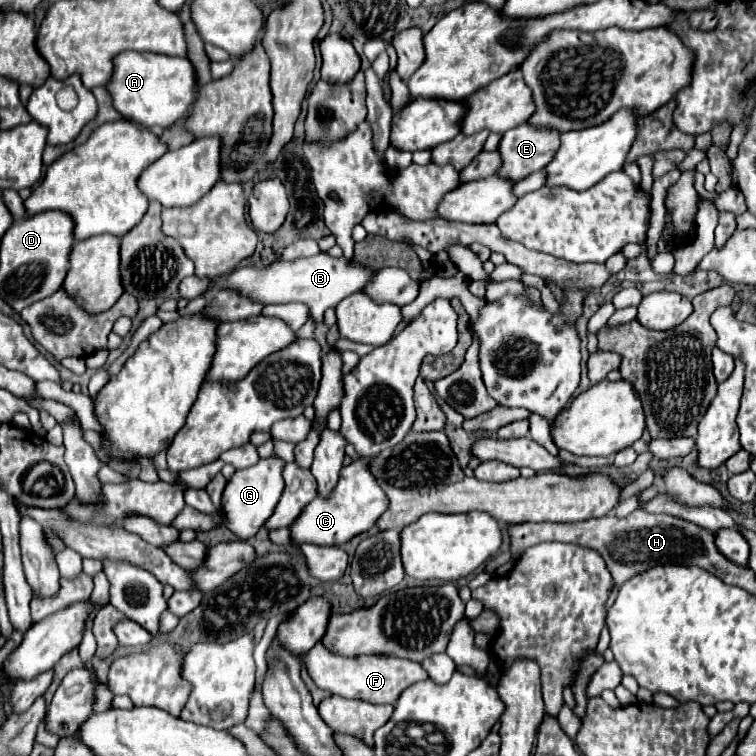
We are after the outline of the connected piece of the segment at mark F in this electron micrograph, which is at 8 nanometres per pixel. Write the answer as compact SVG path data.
M320 642L302 658L316 686L330 690L332 694L344 698L358 698L370 704L396 704L400 692L410 684L428 678L422 664L398 658L398 656L358 656L358 658L342 658L330 650L326 650Z

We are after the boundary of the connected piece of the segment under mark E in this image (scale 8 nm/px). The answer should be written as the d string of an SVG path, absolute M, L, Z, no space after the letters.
M528 124L508 130L498 146L502 166L498 176L518 182L532 172L542 170L556 154L560 146L560 134L554 130L540 130Z

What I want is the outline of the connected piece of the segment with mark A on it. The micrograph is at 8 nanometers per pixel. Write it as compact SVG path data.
M120 52L114 58L114 76L108 84L108 92L116 110L132 122L144 122L166 128L178 122L186 110L198 100L198 84L194 66L188 58L150 54L150 52Z

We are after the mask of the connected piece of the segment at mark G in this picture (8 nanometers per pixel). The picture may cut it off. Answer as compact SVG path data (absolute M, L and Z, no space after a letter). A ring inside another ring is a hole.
M262 458L256 466L250 466L248 470L236 470L234 476L228 480L224 496L222 496L222 518L228 530L232 530L238 538L248 540L256 536L256 532L266 524L266 520L272 516L282 490L284 490L284 480L282 480L282 468L284 460L280 458Z

